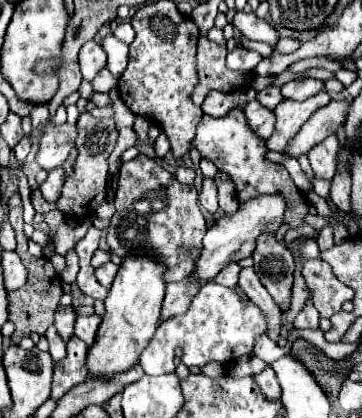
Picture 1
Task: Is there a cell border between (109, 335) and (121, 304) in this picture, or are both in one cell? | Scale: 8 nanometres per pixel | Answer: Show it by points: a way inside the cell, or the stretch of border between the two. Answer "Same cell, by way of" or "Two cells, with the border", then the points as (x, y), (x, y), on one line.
Same cell, by way of (116, 320)

